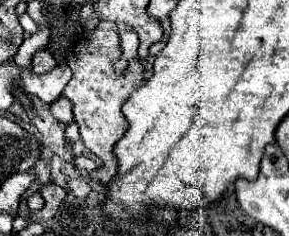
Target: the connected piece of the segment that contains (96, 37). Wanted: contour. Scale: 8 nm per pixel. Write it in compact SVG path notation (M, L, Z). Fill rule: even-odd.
M95 29L85 33L85 39L77 43L73 55L67 61L73 71L73 79L63 89L63 97L67 97L73 103L73 117L79 125L79 133L85 147L103 161L103 167L91 173L91 177L99 179L101 183L109 183L117 173L119 163L117 163L117 157L113 155L113 147L127 131L127 119L121 113L121 105L145 81L143 79L145 69L139 61L131 61L125 75L117 75L113 71L113 63L119 57L121 57L119 35L115 31Z

